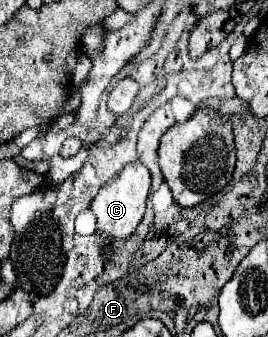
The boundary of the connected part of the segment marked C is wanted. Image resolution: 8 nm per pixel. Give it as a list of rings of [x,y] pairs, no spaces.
[[[140,161],[126,165],[108,185],[102,187],[102,191],[90,205],[90,211],[96,217],[96,233],[114,239],[128,239],[144,215],[148,191],[150,191],[150,173],[146,165]]]

